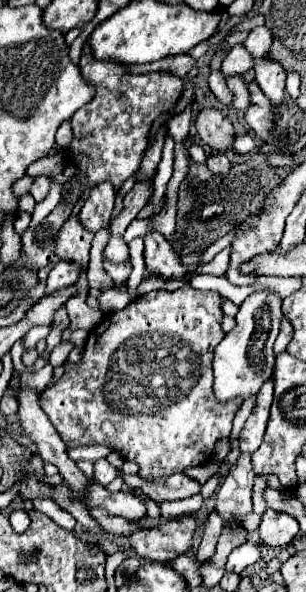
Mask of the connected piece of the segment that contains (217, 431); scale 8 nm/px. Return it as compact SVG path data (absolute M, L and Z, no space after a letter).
M186 282L182 288L168 292L168 290L156 290L156 292L148 292L142 294L138 300L134 300L130 306L126 306L120 312L110 312L102 318L102 322L90 332L86 346L84 346L84 356L80 364L66 364L66 372L64 376L58 380L58 384L54 384L52 388L46 388L42 392L42 410L50 416L50 422L54 422L54 426L58 428L64 444L68 448L78 448L78 446L90 446L90 444L104 444L114 448L116 452L120 452L126 460L132 460L140 466L140 478L144 480L160 480L172 474L182 474L192 466L204 464L206 460L210 460L212 452L214 452L214 444L220 438L228 438L230 430L232 430L232 418L241 407L244 399L236 397L227 402L216 402L214 400L214 392L212 392L212 352L214 346L224 338L224 330L220 326L220 320L224 318L222 308L220 308L220 300L222 296L218 292L210 292L210 290L196 290L190 286L190 282Z

